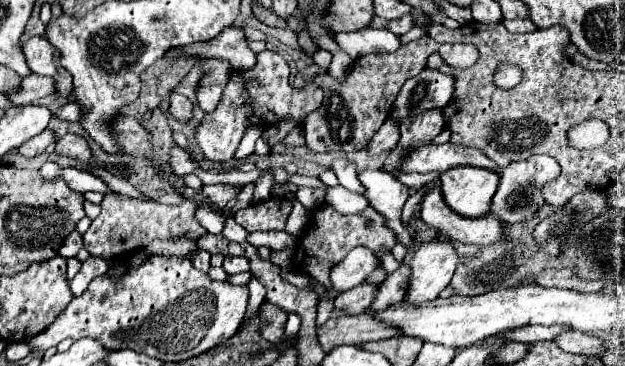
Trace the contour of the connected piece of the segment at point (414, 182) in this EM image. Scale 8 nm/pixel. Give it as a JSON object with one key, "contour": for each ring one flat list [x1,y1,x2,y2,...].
{"contour":[[409,173,409,175,399,175,397,179,399,179,403,185,407,185,409,189,419,189,419,185,425,185,425,183,429,183,429,181,437,179,437,177,439,177,439,173,425,173,425,175]]}

